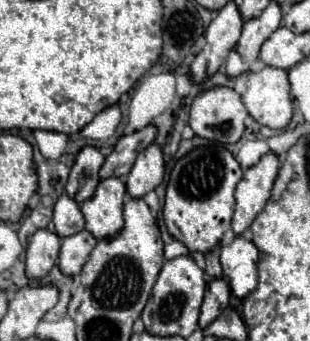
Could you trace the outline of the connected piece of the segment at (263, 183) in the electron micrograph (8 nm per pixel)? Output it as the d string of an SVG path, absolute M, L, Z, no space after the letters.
M267 153L255 167L243 171L243 177L235 189L237 205L231 223L235 235L243 235L245 229L251 227L253 219L263 211L277 173L279 173L279 159L273 153Z

